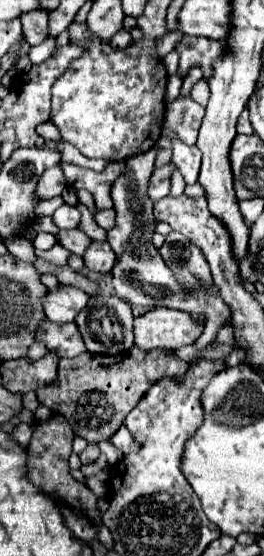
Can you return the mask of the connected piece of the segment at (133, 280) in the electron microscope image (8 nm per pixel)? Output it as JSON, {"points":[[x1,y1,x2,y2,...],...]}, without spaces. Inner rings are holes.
{"points":[[155,147,145,151,145,153,127,157,123,175,119,175,119,179,115,179,115,183,111,185,113,209,117,215,115,227,111,231,107,231,107,243,111,245,111,249,115,251,115,257,117,257,117,263,111,271,113,287,115,287,115,293,131,305,143,305,143,307,163,305,163,307,179,309,179,311,185,311,191,315,203,313,207,317,205,331,193,343,193,347,205,349,207,345,213,343,213,337,217,335,219,327,223,327,231,321,231,311,223,303,223,299,219,297,219,291,215,285,213,285,213,297,207,297,207,295,187,297,187,295,183,295,183,291,179,289,179,283,175,281,169,267,161,259,159,251,155,251,155,247,151,243,149,229,155,229,155,217,153,217,153,201,147,195,147,181,149,181,151,171,155,169,155,157,157,157]]}

